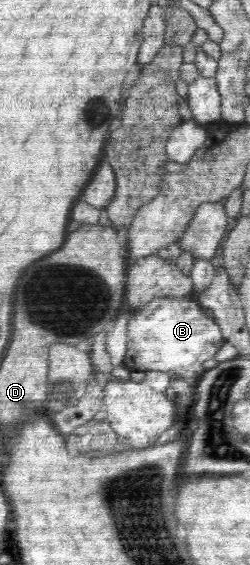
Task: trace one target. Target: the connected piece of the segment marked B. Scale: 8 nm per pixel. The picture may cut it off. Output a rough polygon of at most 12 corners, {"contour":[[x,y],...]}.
{"contour":[[194,296],[127,324],[123,364],[196,385],[226,341]]}

